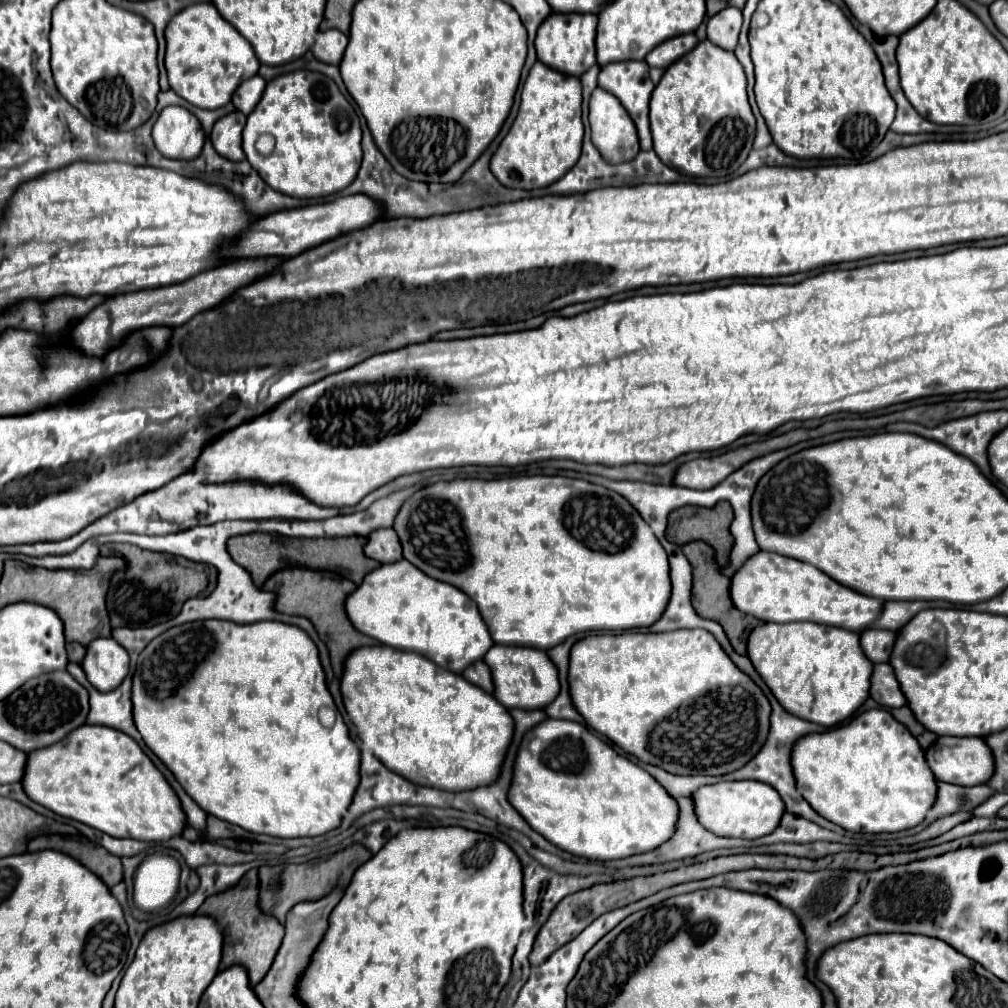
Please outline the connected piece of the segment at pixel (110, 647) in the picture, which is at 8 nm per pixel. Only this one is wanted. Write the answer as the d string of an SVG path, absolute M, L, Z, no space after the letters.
M95 638L85 652L81 668L101 692L115 690L129 672L129 654L113 638Z

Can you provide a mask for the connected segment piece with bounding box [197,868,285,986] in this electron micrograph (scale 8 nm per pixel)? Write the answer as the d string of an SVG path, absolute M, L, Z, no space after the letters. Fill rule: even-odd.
M253 868L241 878L241 882L237 882L237 886L231 886L229 890L221 892L221 894L213 894L213 896L205 898L205 902L197 910L197 914L209 914L217 920L217 924L221 928L227 928L227 938L225 938L219 970L225 970L233 964L241 964L249 972L251 986L255 986L257 982L261 982L265 978L269 966L273 964L277 948L281 946L283 934L285 934L283 924L279 924L277 918L263 914L257 900L259 900L259 878L257 878L257 870ZM225 912L233 912L233 924L229 922Z

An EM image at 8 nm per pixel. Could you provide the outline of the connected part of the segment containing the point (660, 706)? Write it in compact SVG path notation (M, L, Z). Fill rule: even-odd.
M675 630L675 632L657 632L657 634L619 634L619 636L587 636L579 640L569 654L569 694L573 700L575 710L583 716L585 724L593 728L595 732L607 736L613 744L623 748L625 752L633 754L645 764L661 766L663 770L671 774L709 774L709 776L723 776L729 774L741 766L745 766L765 744L767 732L769 732L769 716L771 716L771 706L769 700L763 696L761 688L747 676L743 674L731 660L729 656L721 650L713 634L707 630Z

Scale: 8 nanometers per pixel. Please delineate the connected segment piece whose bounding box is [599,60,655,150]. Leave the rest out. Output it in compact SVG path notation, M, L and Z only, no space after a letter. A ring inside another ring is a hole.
M637 60L603 66L599 74L599 88L619 98L637 126L641 150L651 150L649 98L655 86L649 78L649 66Z

